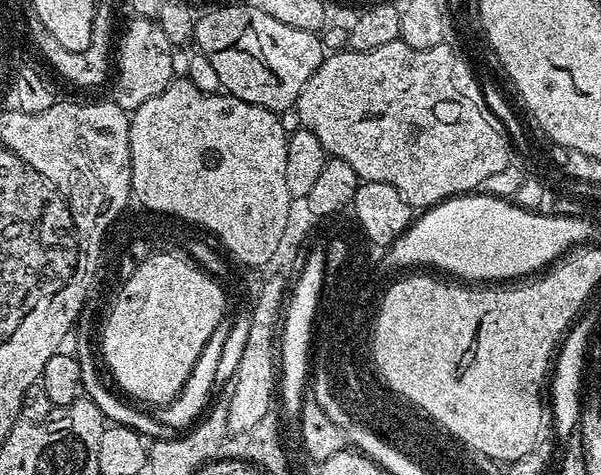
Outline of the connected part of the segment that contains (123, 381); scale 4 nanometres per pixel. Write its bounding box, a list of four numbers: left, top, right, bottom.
[99,255,221,405]

